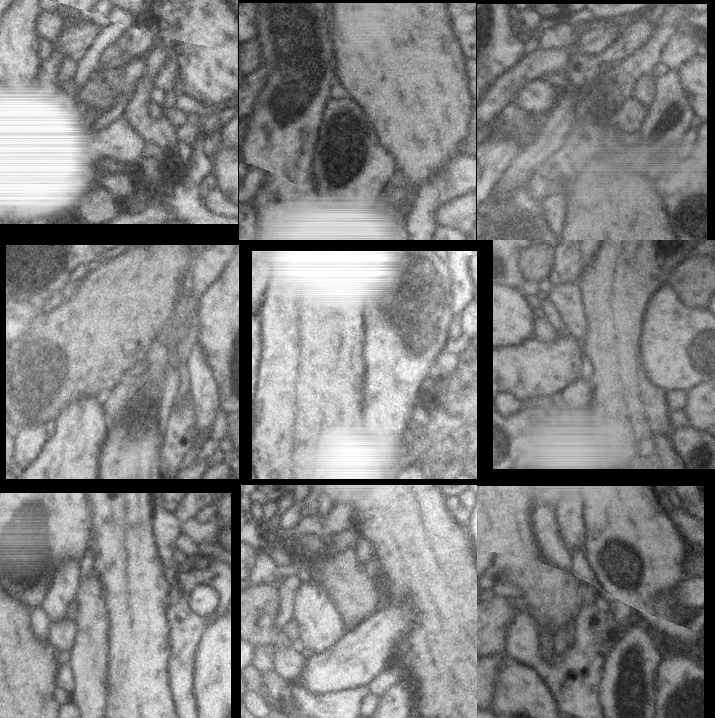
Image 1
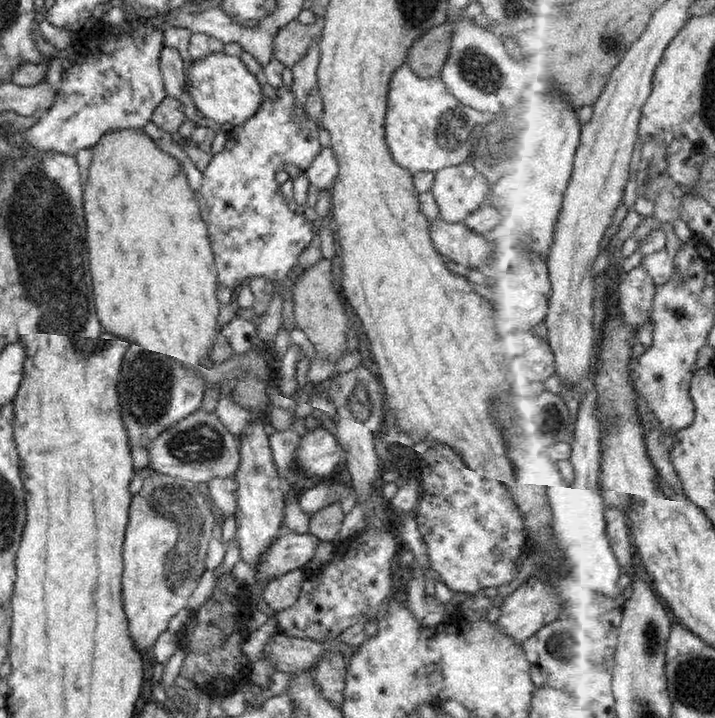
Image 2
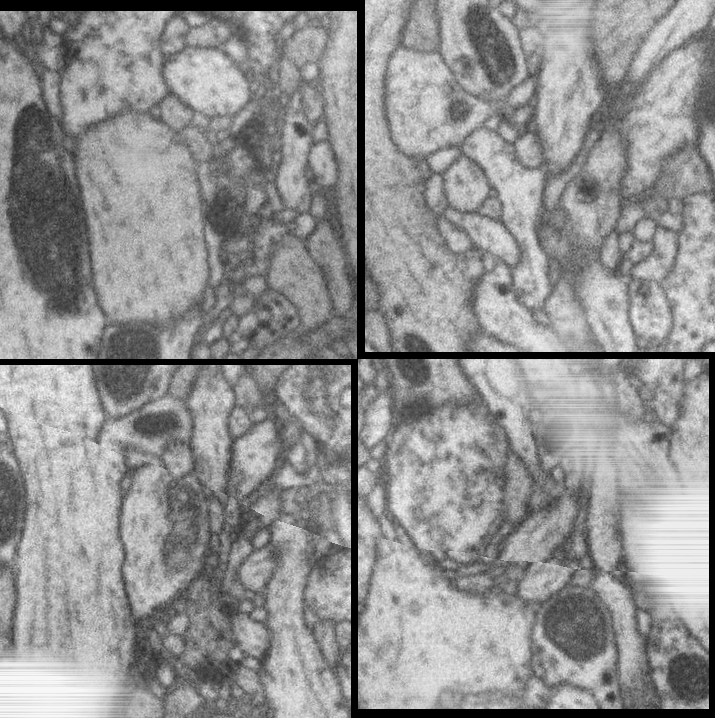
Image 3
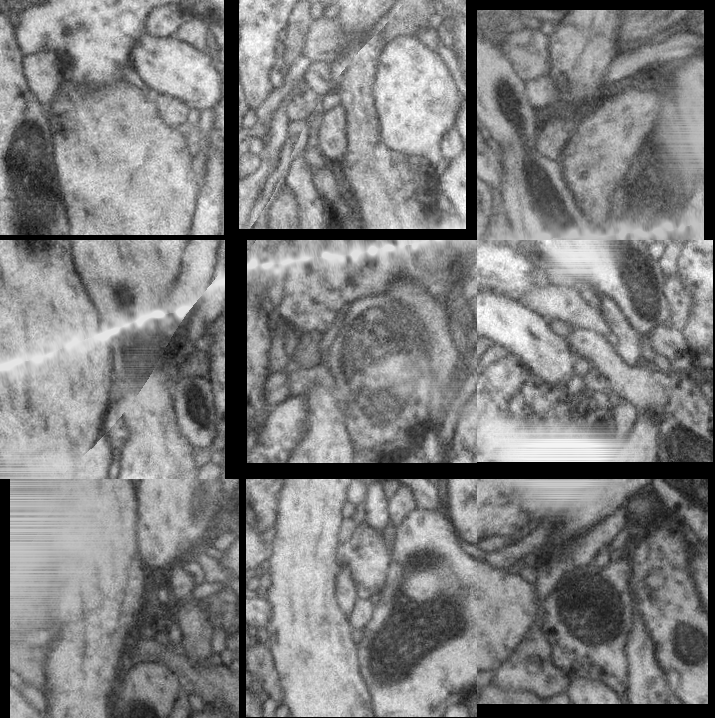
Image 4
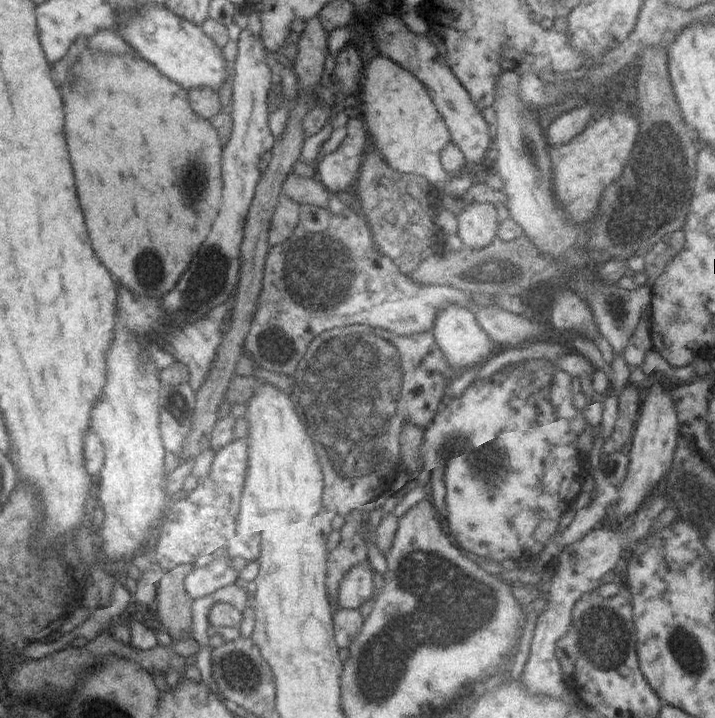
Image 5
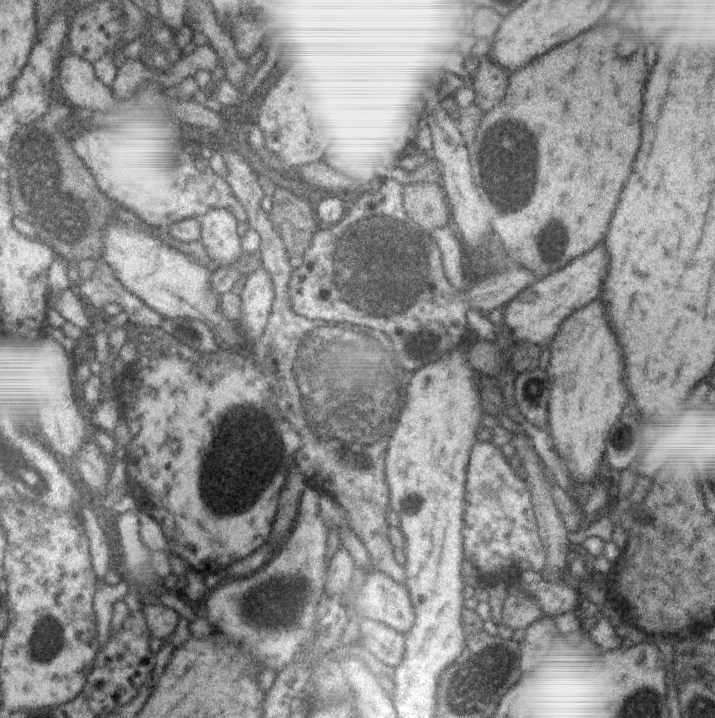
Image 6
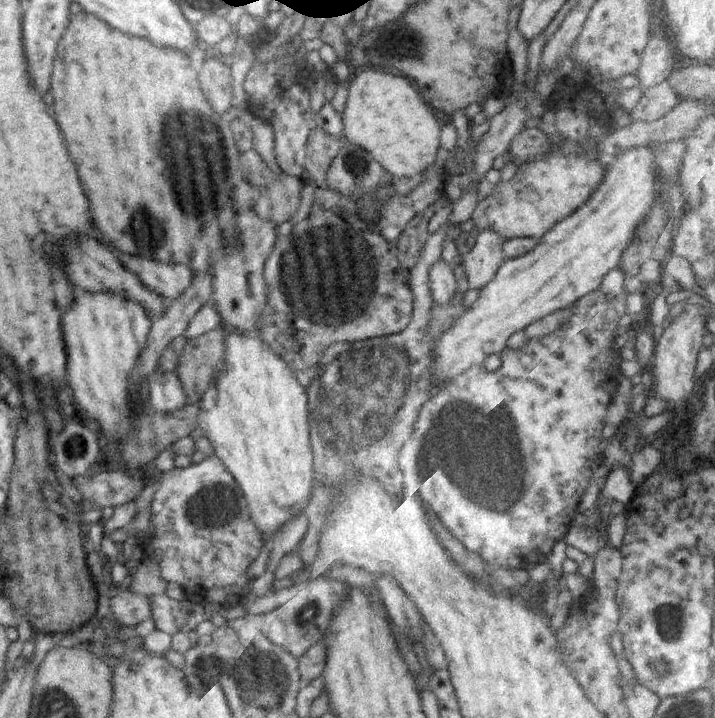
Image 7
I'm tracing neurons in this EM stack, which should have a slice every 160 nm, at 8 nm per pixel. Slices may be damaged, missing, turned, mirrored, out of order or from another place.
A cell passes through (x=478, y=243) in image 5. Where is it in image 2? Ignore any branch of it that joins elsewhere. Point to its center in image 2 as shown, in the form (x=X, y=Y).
(x=461, y=191)

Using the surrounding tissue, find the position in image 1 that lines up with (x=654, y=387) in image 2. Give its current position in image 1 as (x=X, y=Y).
(x=173, y=652)

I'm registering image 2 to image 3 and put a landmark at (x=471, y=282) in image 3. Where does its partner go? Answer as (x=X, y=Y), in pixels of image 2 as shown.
(x=464, y=300)

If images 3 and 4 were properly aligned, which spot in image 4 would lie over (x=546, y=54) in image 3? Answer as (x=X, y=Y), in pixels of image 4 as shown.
(x=541, y=65)

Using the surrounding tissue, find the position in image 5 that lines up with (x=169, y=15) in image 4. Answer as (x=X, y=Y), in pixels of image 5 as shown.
(x=189, y=13)

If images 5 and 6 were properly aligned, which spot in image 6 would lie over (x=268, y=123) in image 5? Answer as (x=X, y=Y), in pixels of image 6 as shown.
(x=434, y=117)

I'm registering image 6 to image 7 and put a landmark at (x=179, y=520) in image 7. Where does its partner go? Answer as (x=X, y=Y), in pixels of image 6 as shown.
(x=527, y=511)

